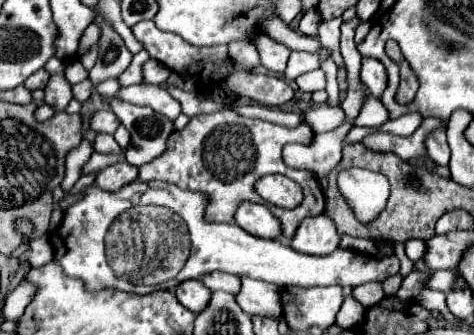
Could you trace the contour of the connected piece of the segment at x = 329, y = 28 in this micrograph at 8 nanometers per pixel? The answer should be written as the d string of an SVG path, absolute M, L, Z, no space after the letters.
M338 17L330 21L324 21L321 23L318 29L318 38L323 47L332 49L332 59L334 63L338 65L338 69L346 69L344 67L344 61L342 61L342 55L340 53L340 27L342 24L342 18Z

